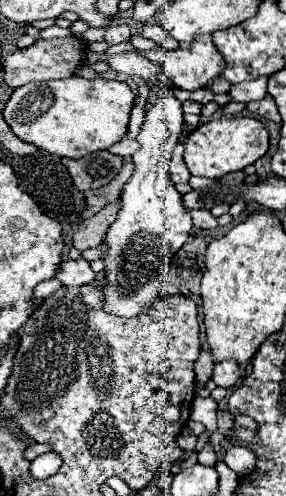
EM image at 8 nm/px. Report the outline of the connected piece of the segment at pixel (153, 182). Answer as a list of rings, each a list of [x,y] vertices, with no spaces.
[[[170,89],[166,91],[166,95],[160,95],[160,99],[152,105],[150,111],[146,111],[146,121],[142,123],[140,135],[136,137],[140,149],[132,155],[136,171],[124,185],[120,197],[120,213],[104,237],[108,245],[104,257],[104,309],[108,313],[120,317],[134,317],[144,311],[146,303],[158,299],[166,281],[164,275],[170,257],[188,241],[192,233],[190,213],[184,209],[182,197],[174,187],[166,165],[174,147],[180,141],[182,127],[182,103]]]

